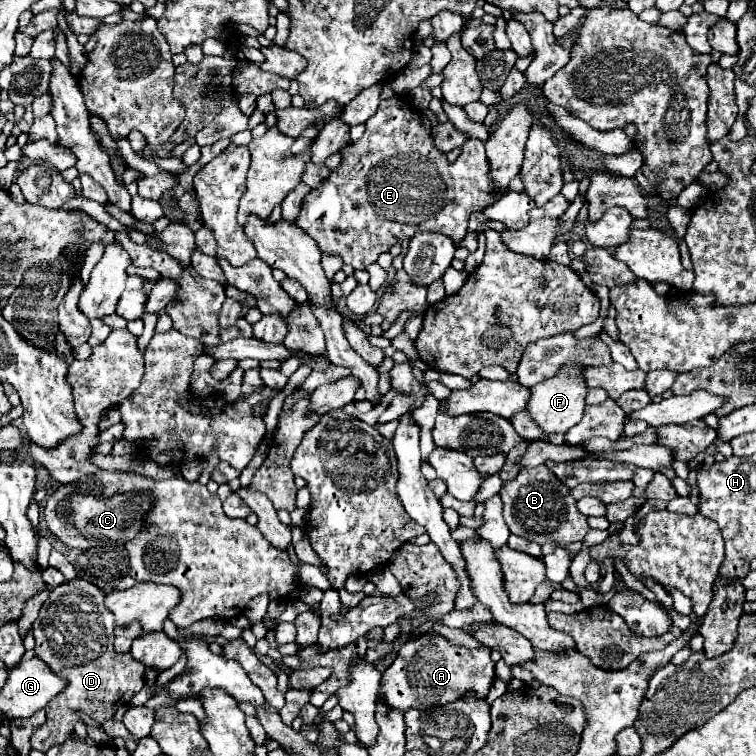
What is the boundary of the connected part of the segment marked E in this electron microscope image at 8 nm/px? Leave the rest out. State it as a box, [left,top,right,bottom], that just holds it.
[295,95,497,269]

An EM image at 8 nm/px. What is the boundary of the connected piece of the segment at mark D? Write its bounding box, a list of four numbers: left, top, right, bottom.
[31,577,145,753]

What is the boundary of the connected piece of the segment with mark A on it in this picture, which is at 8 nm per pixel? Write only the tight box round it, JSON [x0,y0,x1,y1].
[379,633,495,711]

